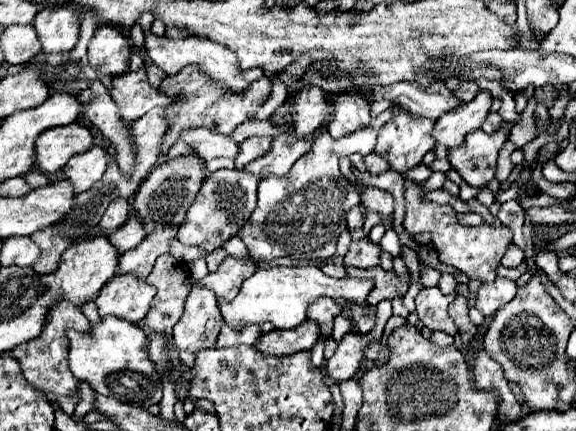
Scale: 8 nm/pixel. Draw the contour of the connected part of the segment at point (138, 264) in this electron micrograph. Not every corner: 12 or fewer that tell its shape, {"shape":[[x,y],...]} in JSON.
{"shape":[[177,227],[147,235],[119,257],[117,275],[145,281]]}

